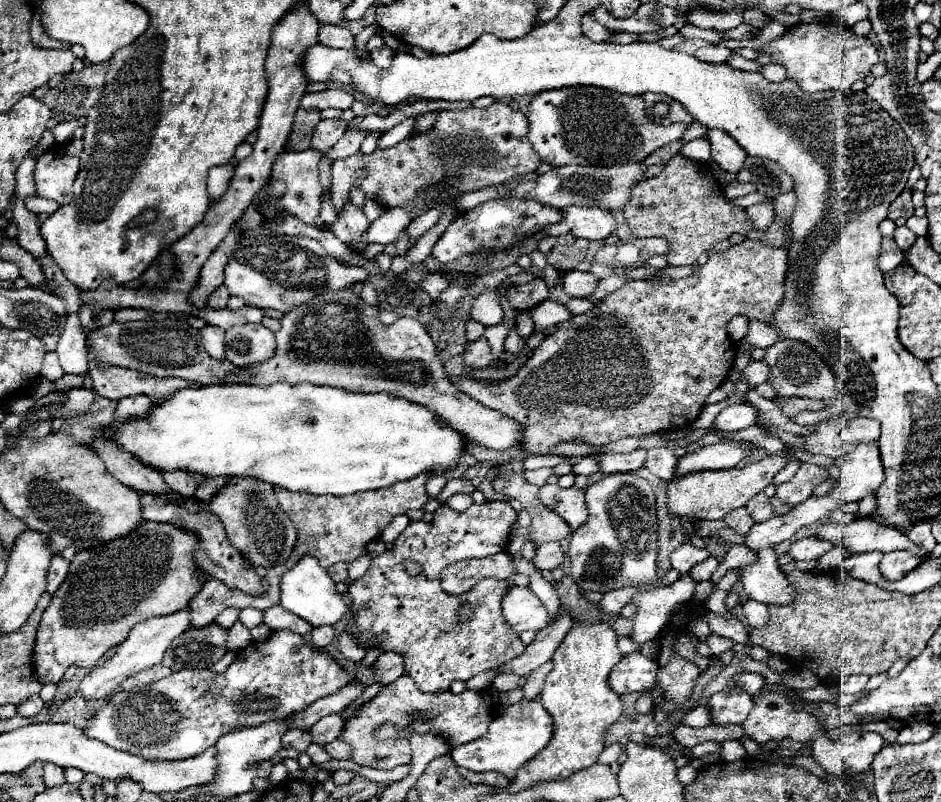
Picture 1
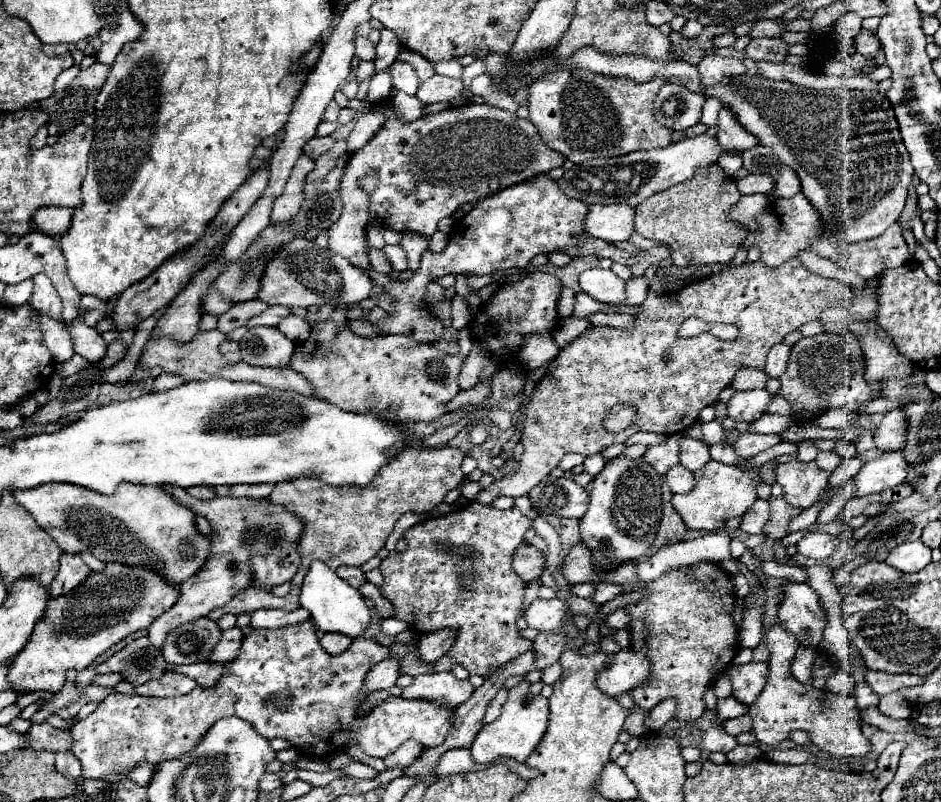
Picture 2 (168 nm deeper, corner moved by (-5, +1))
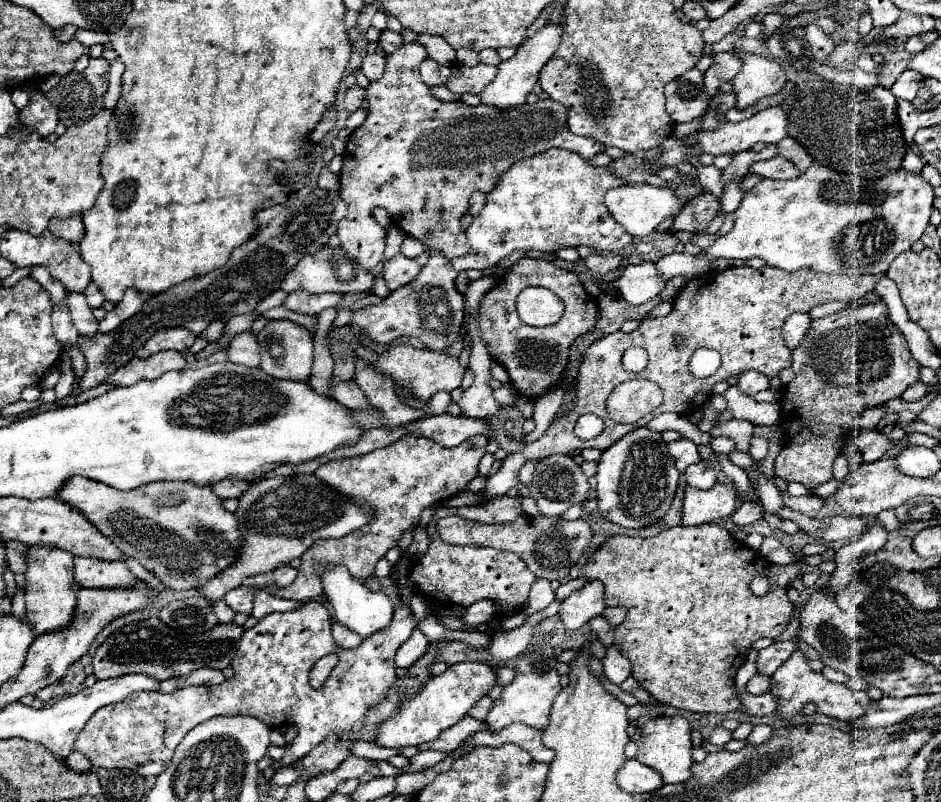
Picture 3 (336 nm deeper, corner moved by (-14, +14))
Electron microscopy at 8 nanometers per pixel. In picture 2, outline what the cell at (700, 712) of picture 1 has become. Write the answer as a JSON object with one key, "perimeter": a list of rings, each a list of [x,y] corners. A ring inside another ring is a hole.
{"perimeter":[[[733,696],[717,700],[715,716],[717,716],[719,720],[731,720],[731,718],[737,718],[737,716],[741,716],[741,714],[745,714],[745,712],[747,712],[747,706],[741,704],[741,702],[737,702],[737,700],[733,700]]]}

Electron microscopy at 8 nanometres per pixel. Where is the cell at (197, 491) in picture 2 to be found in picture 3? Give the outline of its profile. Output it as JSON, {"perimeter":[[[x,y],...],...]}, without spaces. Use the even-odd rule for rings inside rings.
{"perimeter":[[[226,479],[226,481],[218,481],[216,485],[212,485],[212,491],[214,491],[220,499],[238,499],[248,487],[250,487],[248,481]]]}

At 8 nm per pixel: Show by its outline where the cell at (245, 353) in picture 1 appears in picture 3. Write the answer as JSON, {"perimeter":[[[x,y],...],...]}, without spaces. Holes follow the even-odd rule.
{"perimeter":[[[270,321],[258,335],[260,343],[260,353],[262,353],[262,363],[260,369],[274,377],[274,379],[292,379],[292,381],[302,381],[308,383],[312,375],[312,359],[314,359],[314,341],[312,335],[292,323],[292,321]]]}

